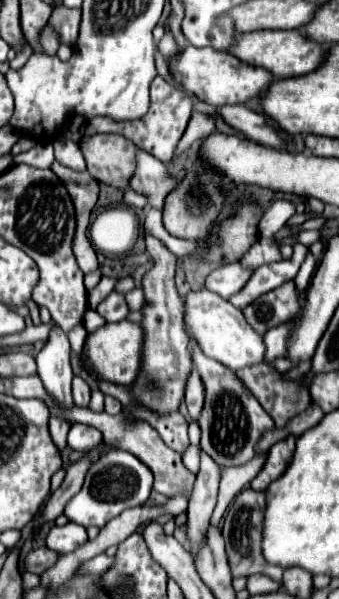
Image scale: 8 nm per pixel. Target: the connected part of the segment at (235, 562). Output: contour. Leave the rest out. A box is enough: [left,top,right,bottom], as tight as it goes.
[222,487,282,583]

